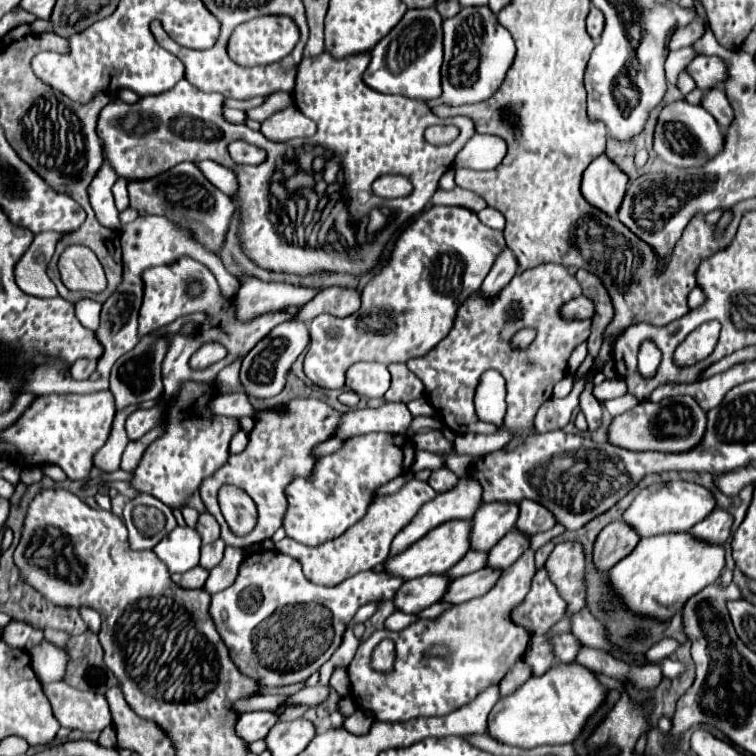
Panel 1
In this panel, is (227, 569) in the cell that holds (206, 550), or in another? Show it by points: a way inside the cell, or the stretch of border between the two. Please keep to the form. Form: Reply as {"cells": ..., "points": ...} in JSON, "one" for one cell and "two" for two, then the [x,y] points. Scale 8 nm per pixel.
{"cells":"two","points":[[209,571],[211,571],[213,567],[219,565],[219,563],[223,560],[223,555],[226,546]]}

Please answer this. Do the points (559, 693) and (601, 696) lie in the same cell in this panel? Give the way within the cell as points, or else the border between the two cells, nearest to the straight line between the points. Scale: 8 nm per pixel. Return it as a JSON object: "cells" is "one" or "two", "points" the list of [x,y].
{"cells":"one","points":[[580,692]]}

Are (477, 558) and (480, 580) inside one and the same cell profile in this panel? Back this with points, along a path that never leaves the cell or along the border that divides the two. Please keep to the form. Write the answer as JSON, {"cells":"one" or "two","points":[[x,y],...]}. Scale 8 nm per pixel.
{"cells":"two","points":[[450,580],[480,571],[486,566]]}

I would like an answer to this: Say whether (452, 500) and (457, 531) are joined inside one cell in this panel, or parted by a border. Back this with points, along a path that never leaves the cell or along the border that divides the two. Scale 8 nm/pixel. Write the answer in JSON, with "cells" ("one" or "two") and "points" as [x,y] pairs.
{"cells":"two","points":[[390,554],[394,555],[404,551],[409,545],[428,535],[429,531],[432,531],[435,527],[443,526],[443,523],[456,520],[471,521]]}

